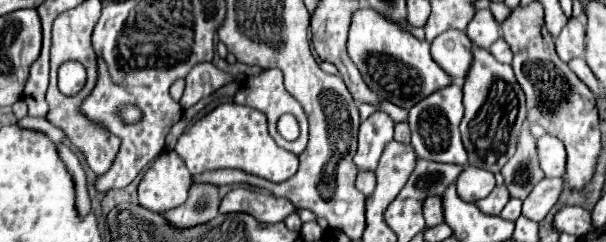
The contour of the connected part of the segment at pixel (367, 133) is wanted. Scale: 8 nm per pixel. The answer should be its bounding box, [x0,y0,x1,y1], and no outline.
[354,110,394,172]

